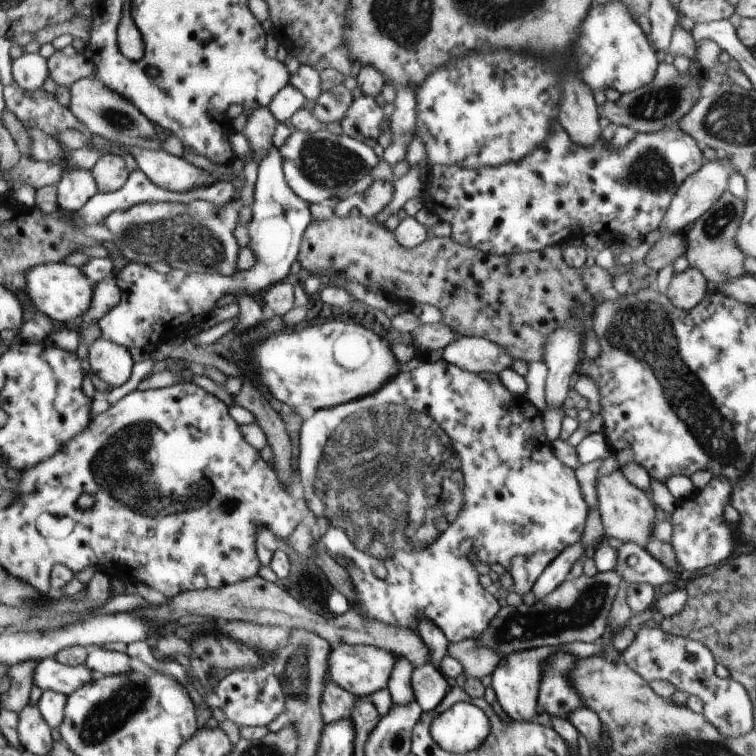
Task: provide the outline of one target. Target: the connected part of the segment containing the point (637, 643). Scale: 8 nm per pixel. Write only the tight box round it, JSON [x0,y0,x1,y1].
[621,626,753,738]

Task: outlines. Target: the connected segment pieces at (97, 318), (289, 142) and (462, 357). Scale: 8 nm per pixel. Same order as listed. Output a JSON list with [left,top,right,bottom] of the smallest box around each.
[[82,278,123,325],[278,128,379,204],[441,337,513,375]]

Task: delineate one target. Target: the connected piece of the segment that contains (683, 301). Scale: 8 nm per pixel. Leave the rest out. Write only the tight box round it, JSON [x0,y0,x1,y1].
[664,267,710,310]

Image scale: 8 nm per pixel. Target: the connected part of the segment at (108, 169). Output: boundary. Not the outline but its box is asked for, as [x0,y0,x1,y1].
[92,153,130,194]

